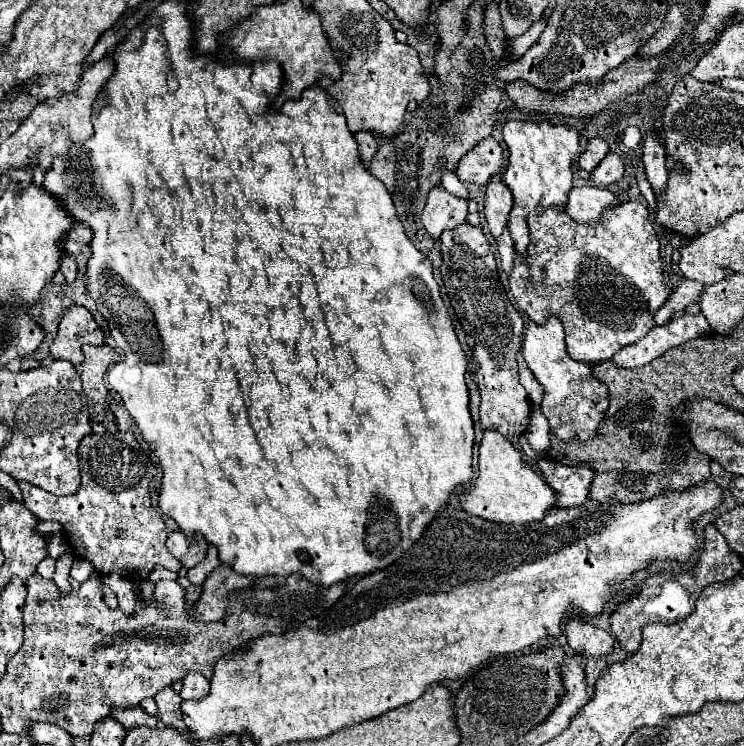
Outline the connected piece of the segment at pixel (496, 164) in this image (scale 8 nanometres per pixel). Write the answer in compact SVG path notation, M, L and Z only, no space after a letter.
M489 136L461 158L461 162L455 168L455 174L461 182L485 184L489 182L489 178L501 174L503 164L503 148L495 138Z

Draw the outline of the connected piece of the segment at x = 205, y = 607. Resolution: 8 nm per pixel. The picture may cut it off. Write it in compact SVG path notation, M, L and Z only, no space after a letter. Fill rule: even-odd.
M219 566L217 570L213 570L207 576L207 580L203 584L201 598L187 612L189 620L201 622L201 624L223 622L225 616L227 616L227 606L229 606L231 592L233 590L243 590L251 584L253 584L253 578L233 574L233 570L229 570L229 566ZM225 600L227 600L227 604L225 604Z

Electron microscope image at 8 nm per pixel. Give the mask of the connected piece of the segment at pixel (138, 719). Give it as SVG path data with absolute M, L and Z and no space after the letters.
M141 706L133 708L133 710L113 710L111 714L113 718L117 718L127 730L135 728L135 726L157 726L159 720L155 716L149 716Z

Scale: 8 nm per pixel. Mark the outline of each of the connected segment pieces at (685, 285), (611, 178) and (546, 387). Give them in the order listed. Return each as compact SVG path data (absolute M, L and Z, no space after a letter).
M675 278L677 280L677 288L675 292L669 296L669 300L665 302L665 306L661 306L661 310L657 312L655 324L665 324L671 314L675 310L685 310L689 304L697 304L701 298L701 292L705 290L705 284L691 280L691 278Z
M609 152L609 154L601 160L601 164L591 172L589 182L591 182L593 186L605 188L605 186L609 186L609 184L619 182L619 180L623 178L623 170L625 170L625 166L623 166L623 160L619 158L619 154Z
M549 318L545 324L529 322L525 334L523 334L523 358L537 378L537 382L543 386L543 400L541 400L541 412L549 420L551 432L561 440L579 439L585 442L597 436L597 428L605 418L605 412L609 408L609 390L605 382L601 382L593 374L591 364L575 362L569 358L565 350L565 332L557 318Z

